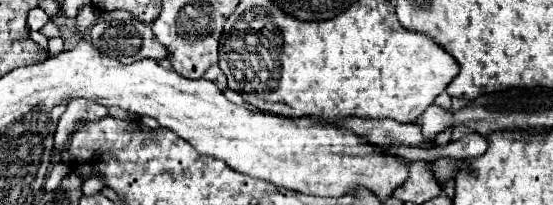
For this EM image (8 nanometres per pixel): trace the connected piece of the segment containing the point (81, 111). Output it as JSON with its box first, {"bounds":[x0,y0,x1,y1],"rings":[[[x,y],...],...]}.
{"bounds":[54,99,108,151],"rings":[[[86,99],[70,101],[66,113],[60,117],[60,123],[58,123],[58,129],[54,135],[54,147],[58,151],[62,151],[64,143],[76,131],[76,125],[80,121],[100,121],[106,115],[108,115],[108,109],[104,105],[94,103],[94,101],[86,101]]]}

